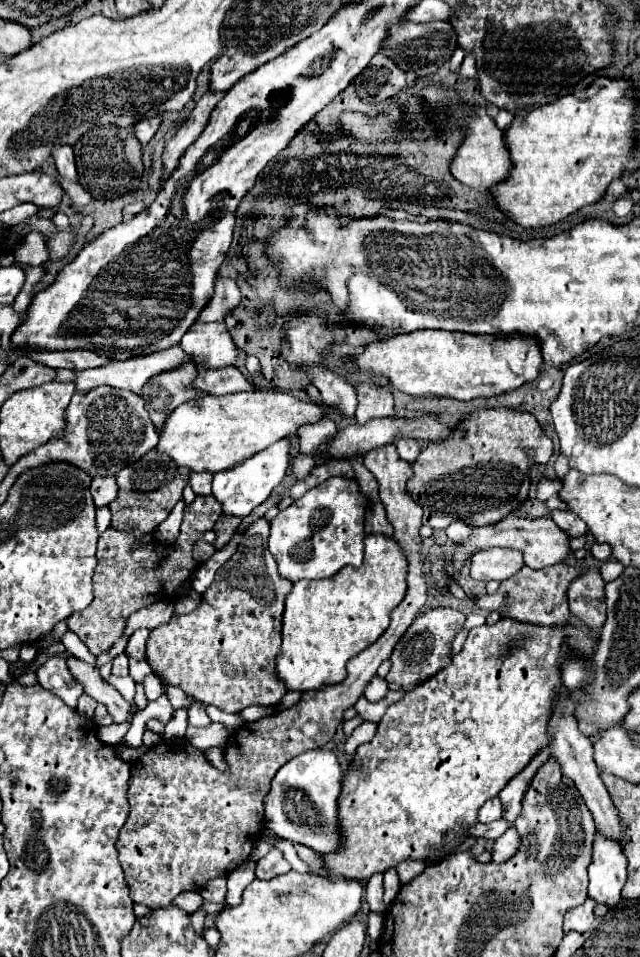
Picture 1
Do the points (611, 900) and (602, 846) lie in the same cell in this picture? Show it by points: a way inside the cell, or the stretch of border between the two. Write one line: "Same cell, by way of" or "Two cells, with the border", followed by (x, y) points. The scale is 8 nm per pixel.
Same cell, by way of (605, 867)

